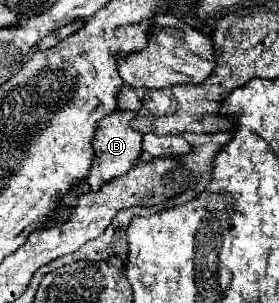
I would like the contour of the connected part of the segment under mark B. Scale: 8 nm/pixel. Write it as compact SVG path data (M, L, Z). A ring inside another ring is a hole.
M114 111L98 123L98 131L94 137L94 155L96 157L94 157L90 173L88 173L90 191L98 191L98 189L102 189L102 185L106 181L128 173L134 167L134 163L140 159L140 155L142 155L142 133L134 131L130 127L132 119L134 119L132 111Z

